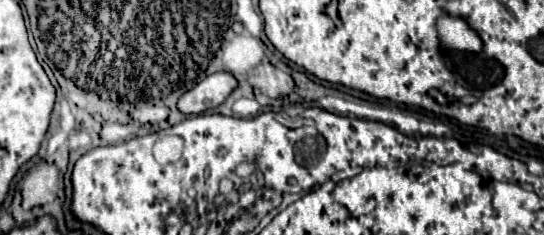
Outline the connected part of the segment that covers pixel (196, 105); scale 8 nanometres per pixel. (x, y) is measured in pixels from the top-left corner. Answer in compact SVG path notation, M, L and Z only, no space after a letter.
M228 72L210 74L202 82L198 82L198 86L182 94L182 98L178 100L178 110L184 114L202 114L222 104L236 86L236 78Z

